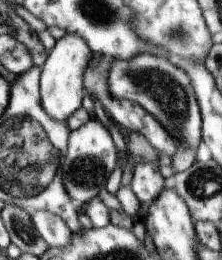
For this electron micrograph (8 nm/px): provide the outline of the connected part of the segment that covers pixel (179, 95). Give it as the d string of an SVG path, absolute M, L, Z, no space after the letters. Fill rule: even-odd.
M149 53L133 55L129 61L109 59L107 69L107 91L115 99L126 99L143 107L149 115L159 121L169 137L175 139L175 153L171 158L174 174L187 169L195 161L197 145L201 141L201 115L193 93L191 81L185 71L175 67L172 60Z

